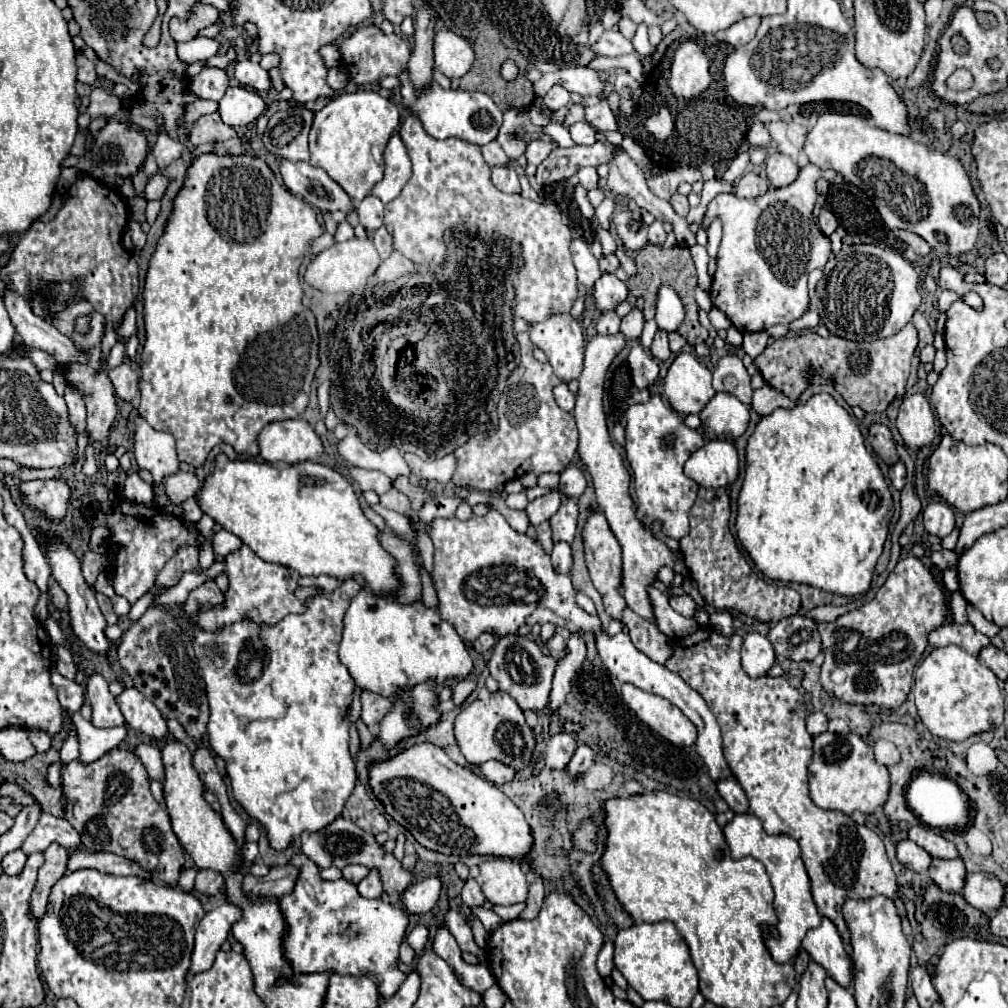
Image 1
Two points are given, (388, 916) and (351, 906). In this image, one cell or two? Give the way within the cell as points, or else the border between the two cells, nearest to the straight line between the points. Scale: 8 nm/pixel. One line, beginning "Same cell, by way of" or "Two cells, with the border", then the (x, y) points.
Same cell, by way of (387, 916)

